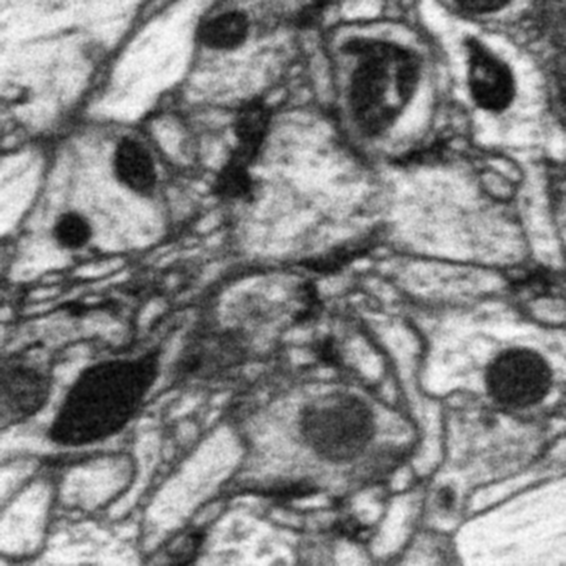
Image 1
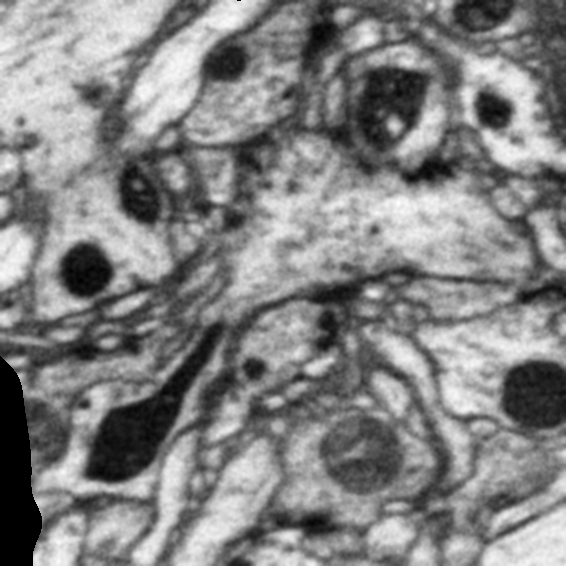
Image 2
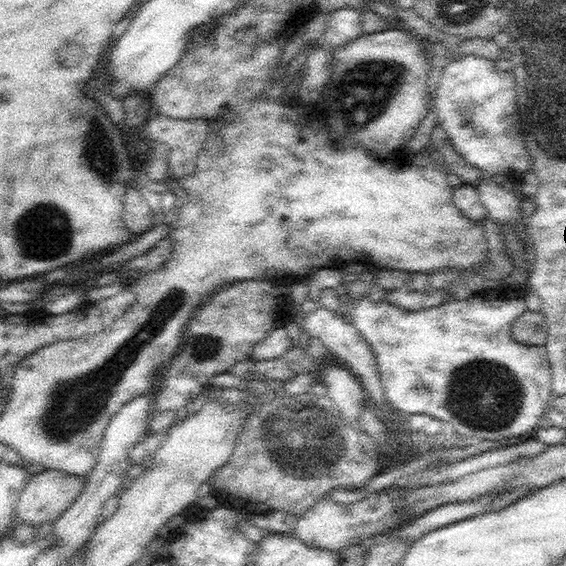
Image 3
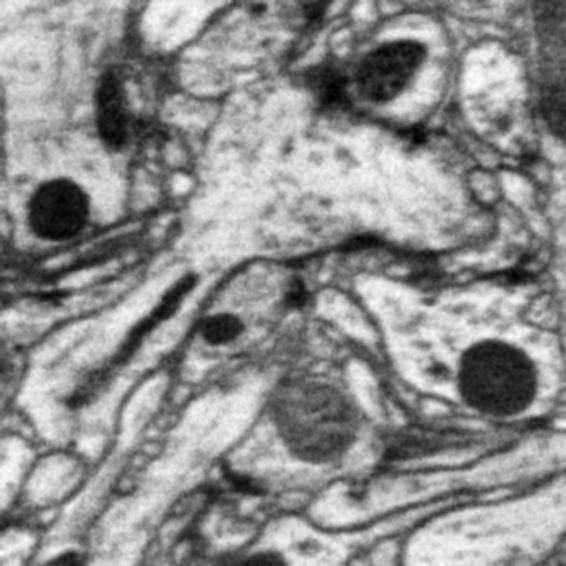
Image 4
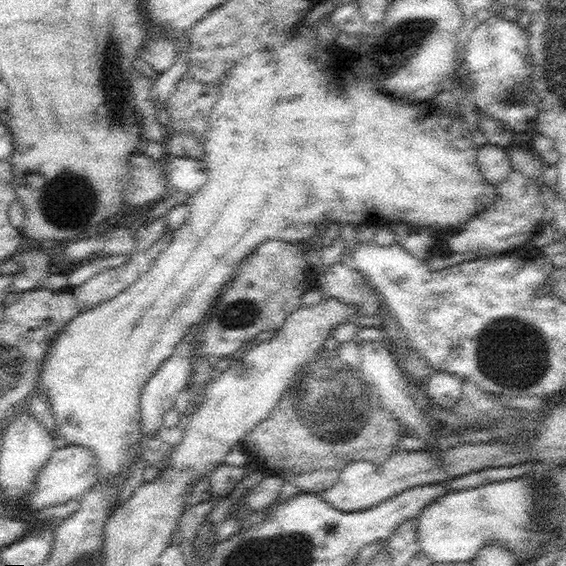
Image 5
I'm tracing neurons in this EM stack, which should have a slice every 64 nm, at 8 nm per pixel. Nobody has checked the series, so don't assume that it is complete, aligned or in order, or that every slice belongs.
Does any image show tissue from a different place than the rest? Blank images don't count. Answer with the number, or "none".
none

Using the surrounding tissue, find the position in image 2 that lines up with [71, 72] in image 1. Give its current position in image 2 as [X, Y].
[75, 116]

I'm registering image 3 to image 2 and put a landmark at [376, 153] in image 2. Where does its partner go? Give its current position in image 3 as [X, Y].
[344, 141]

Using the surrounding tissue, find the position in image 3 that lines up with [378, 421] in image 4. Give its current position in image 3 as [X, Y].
[365, 439]

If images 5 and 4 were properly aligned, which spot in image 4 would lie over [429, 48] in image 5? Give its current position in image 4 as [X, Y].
[425, 70]

